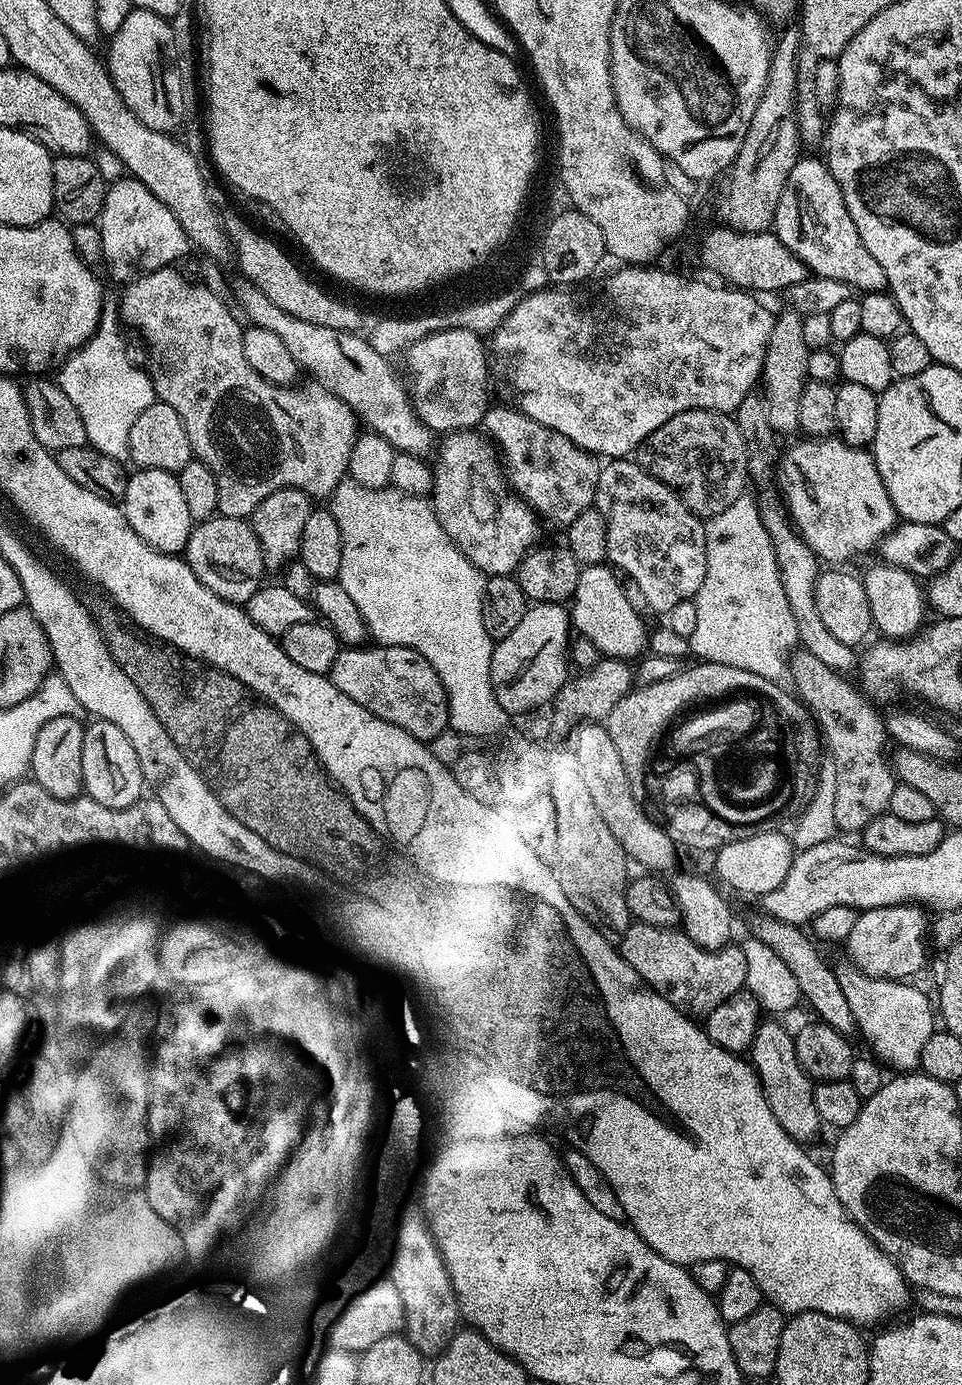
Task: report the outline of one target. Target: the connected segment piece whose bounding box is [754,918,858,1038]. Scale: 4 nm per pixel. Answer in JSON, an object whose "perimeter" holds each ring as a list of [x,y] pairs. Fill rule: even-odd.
{"perimeter":[[[763,918],[756,924],[755,939],[766,942],[771,949],[774,949],[778,956],[794,970],[794,978],[800,983],[801,997],[817,1012],[819,1019],[828,1024],[838,1034],[849,1038],[857,1035],[858,1029],[854,1010],[850,1010],[850,1002],[846,1002],[846,994],[842,994],[842,986],[838,986],[838,978],[832,966],[820,957],[820,952],[815,948],[813,937],[803,927],[794,924],[781,924],[771,919]],[[806,932],[806,933],[804,933]],[[813,944],[813,945],[812,945]]]}

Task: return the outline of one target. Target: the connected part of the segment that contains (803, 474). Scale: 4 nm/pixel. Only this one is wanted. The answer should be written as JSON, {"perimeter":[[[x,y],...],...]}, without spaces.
{"perimeter":[[[800,438],[797,444],[790,445],[785,452],[783,449],[778,460],[779,476],[780,492],[784,495],[782,503],[796,531],[821,561],[829,560],[832,563],[829,565],[844,566],[847,560],[864,556],[871,548],[873,551],[898,523],[890,494],[886,494],[882,474],[878,474],[878,466],[871,451],[850,446],[842,439]]]}

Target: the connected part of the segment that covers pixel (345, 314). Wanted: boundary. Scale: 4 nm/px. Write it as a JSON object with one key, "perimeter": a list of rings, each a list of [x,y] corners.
{"perimeter":[[[232,216],[223,221],[224,231],[228,233],[231,251],[236,252],[236,260],[240,263],[243,279],[249,280],[270,302],[275,302],[286,314],[294,314],[294,318],[302,318],[302,322],[314,322],[318,326],[330,326],[330,330],[346,330],[359,333],[364,320],[360,312],[352,304],[323,292],[274,241],[260,232],[255,232],[250,225],[238,217]]]}

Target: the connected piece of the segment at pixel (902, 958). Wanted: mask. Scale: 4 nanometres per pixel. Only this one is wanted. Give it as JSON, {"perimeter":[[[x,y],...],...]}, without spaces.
{"perimeter":[[[914,904],[863,909],[854,930],[850,930],[846,941],[848,952],[852,955],[851,963],[874,978],[902,981],[916,978],[912,976],[918,975],[928,960],[928,944],[930,948],[930,920],[924,915],[926,915],[925,909]]]}

